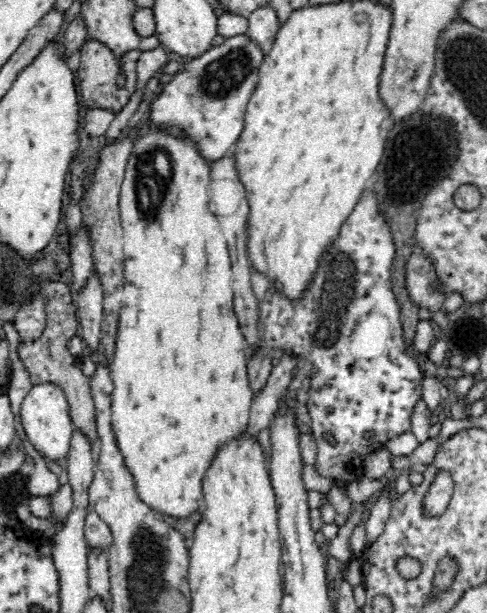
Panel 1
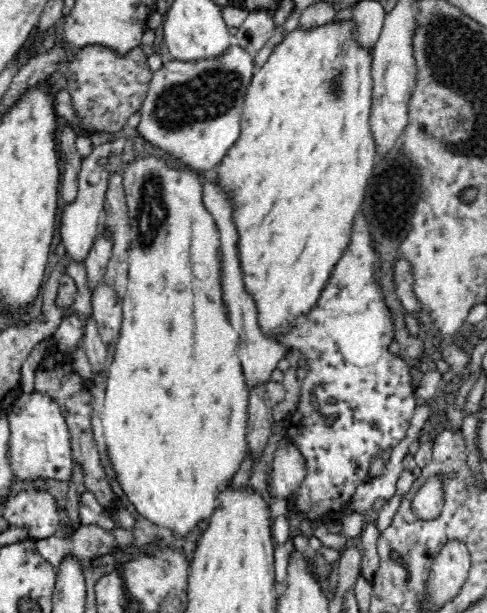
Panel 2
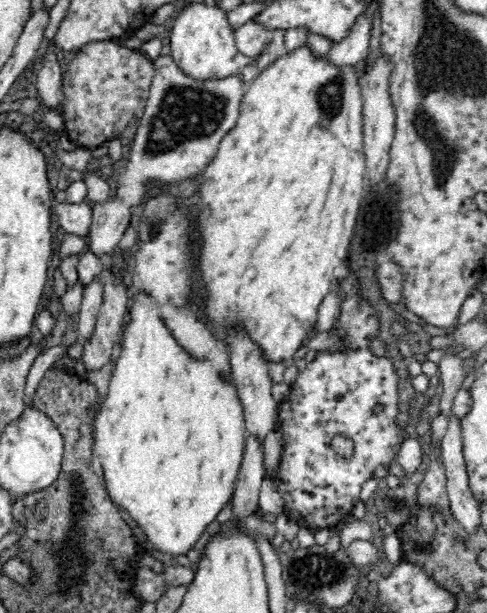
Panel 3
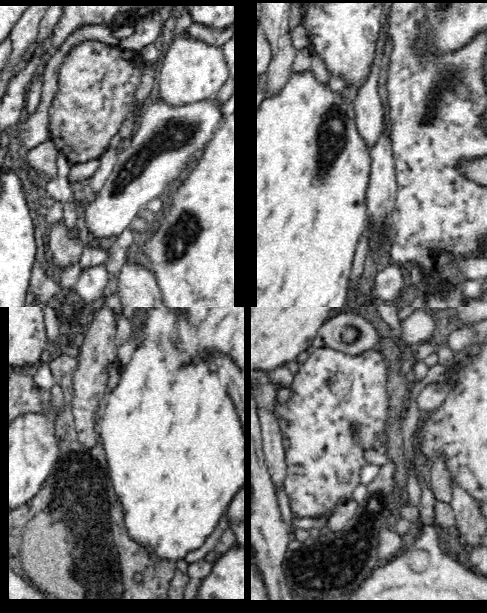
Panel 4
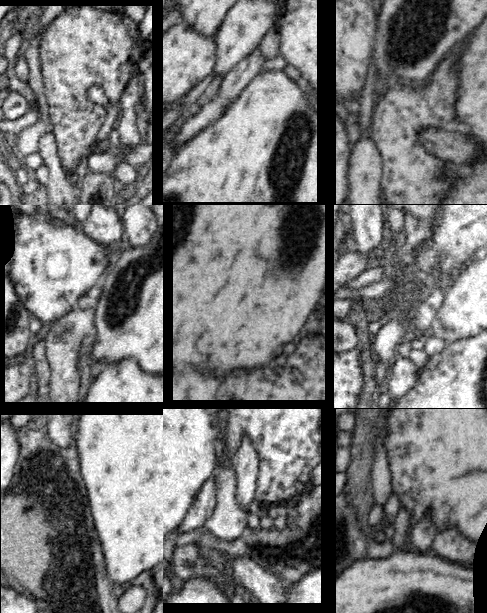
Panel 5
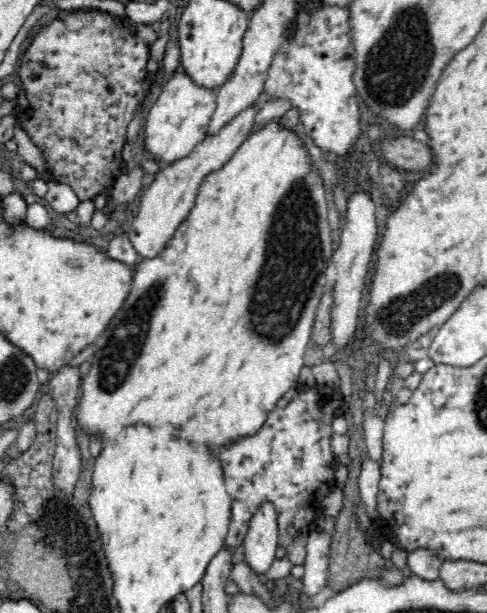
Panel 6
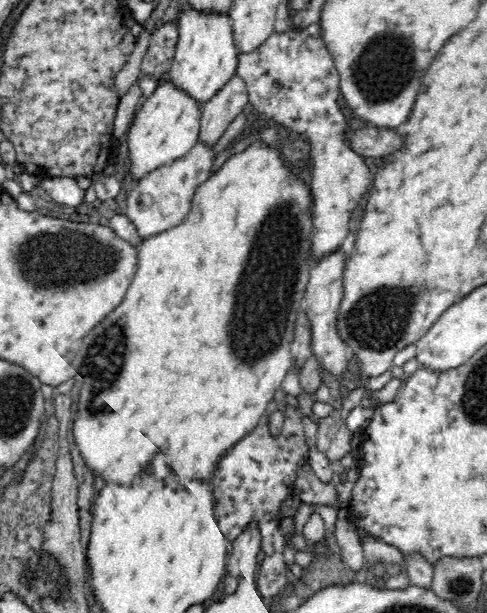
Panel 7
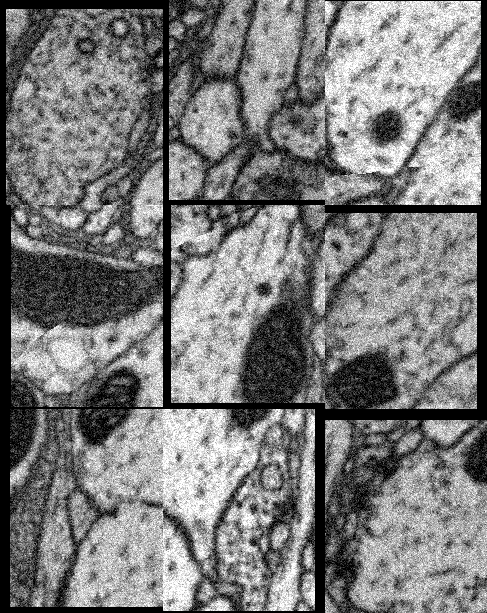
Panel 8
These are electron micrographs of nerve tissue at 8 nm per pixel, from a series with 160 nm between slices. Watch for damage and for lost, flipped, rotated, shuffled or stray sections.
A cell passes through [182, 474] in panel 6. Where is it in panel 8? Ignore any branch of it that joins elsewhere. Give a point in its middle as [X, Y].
[137, 579]

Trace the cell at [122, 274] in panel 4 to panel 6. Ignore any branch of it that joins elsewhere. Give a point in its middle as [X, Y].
[166, 204]

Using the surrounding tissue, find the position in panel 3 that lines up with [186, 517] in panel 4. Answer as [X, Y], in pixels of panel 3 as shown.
[178, 531]

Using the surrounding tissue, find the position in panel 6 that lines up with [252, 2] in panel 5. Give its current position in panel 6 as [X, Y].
[261, 28]

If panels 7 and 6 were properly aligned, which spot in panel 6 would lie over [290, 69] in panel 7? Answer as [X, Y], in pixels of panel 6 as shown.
[297, 78]

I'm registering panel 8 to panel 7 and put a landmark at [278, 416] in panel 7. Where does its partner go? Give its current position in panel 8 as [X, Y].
[277, 452]

